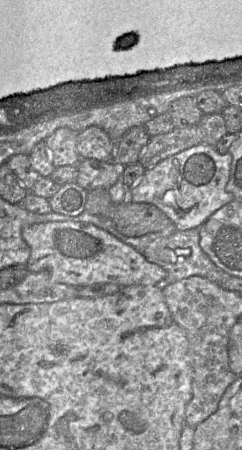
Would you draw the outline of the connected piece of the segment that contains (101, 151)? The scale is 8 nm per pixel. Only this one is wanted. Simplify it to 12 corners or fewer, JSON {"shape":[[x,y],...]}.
{"shape":[[99,127],[78,132],[81,159],[113,161],[115,142]]}

